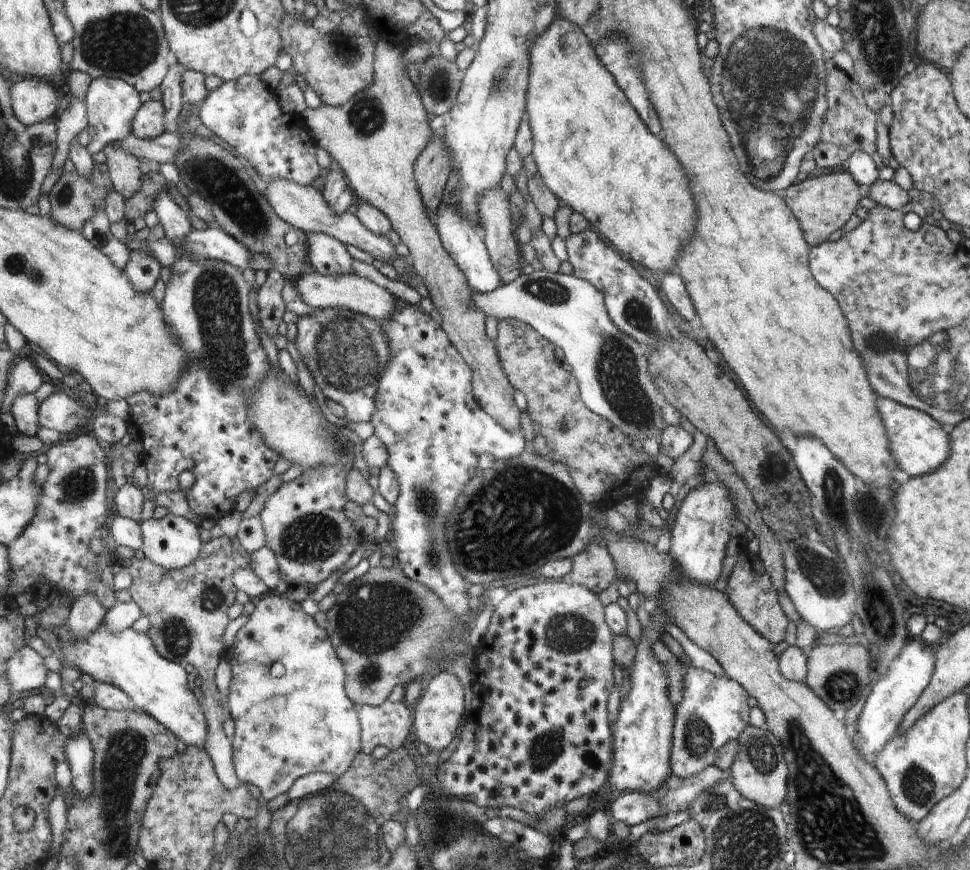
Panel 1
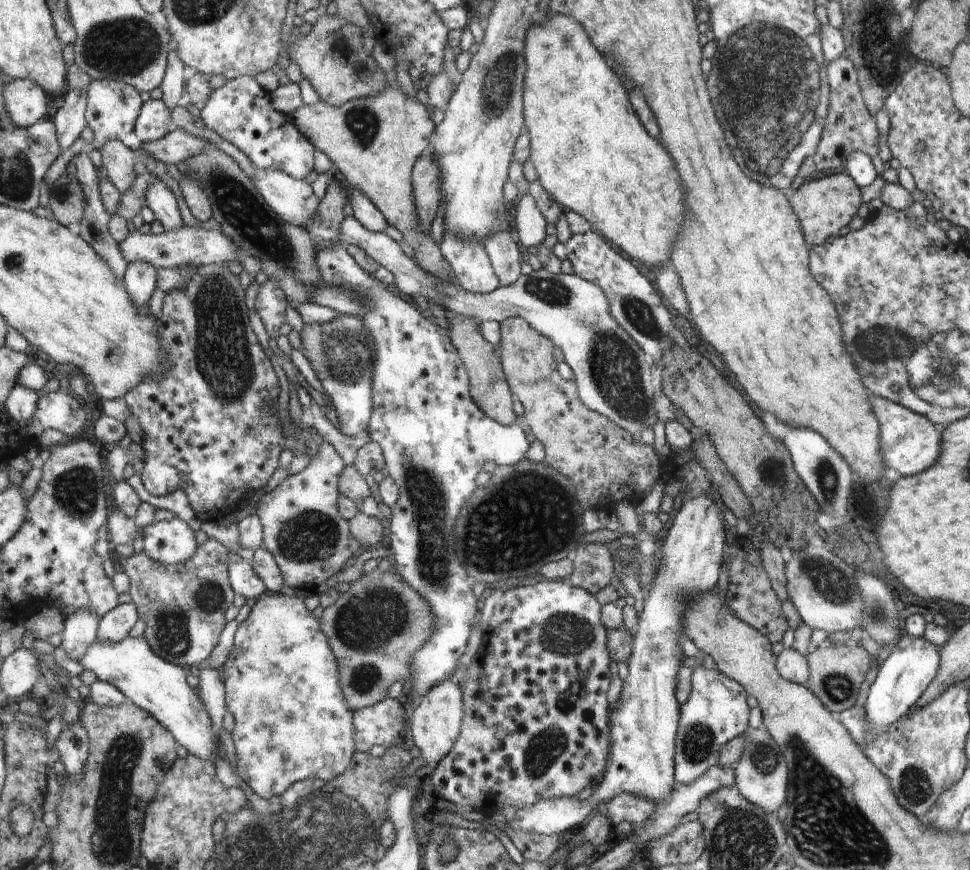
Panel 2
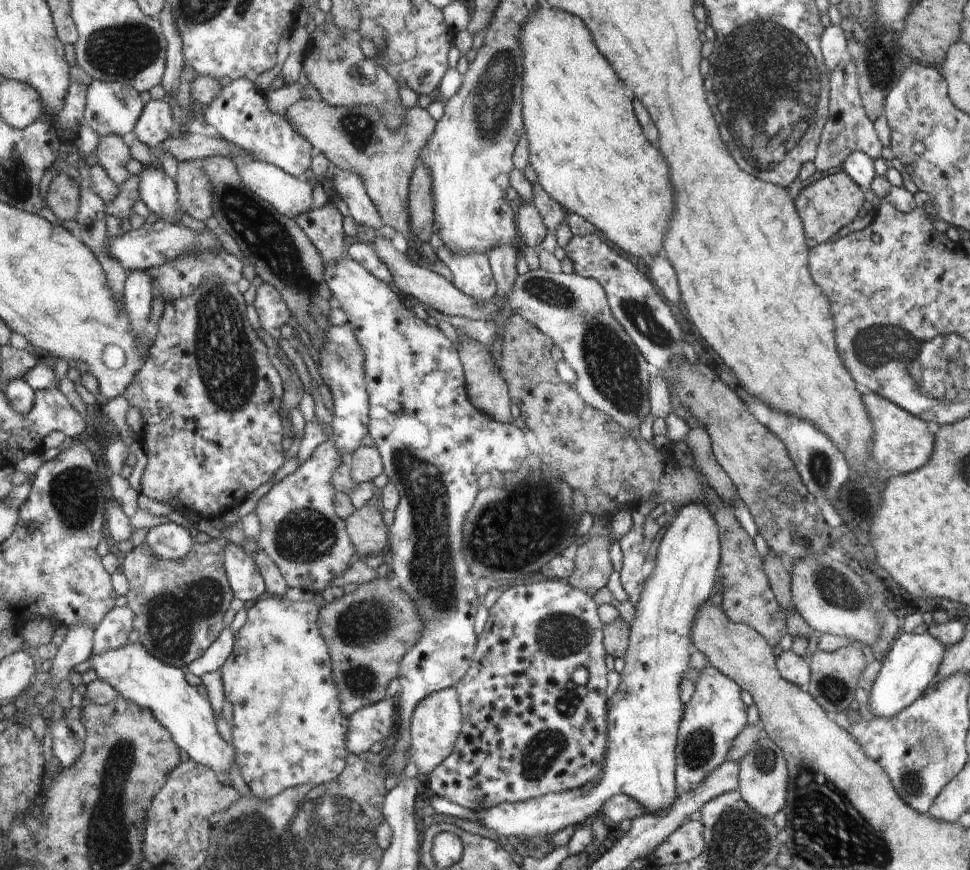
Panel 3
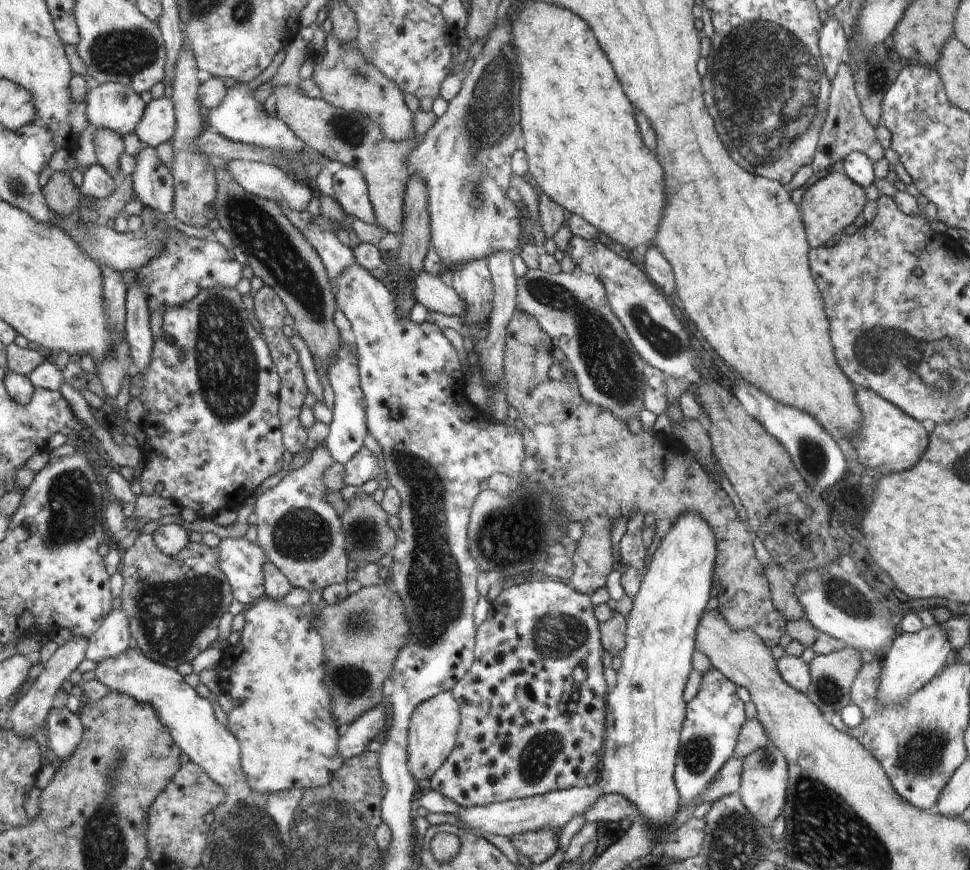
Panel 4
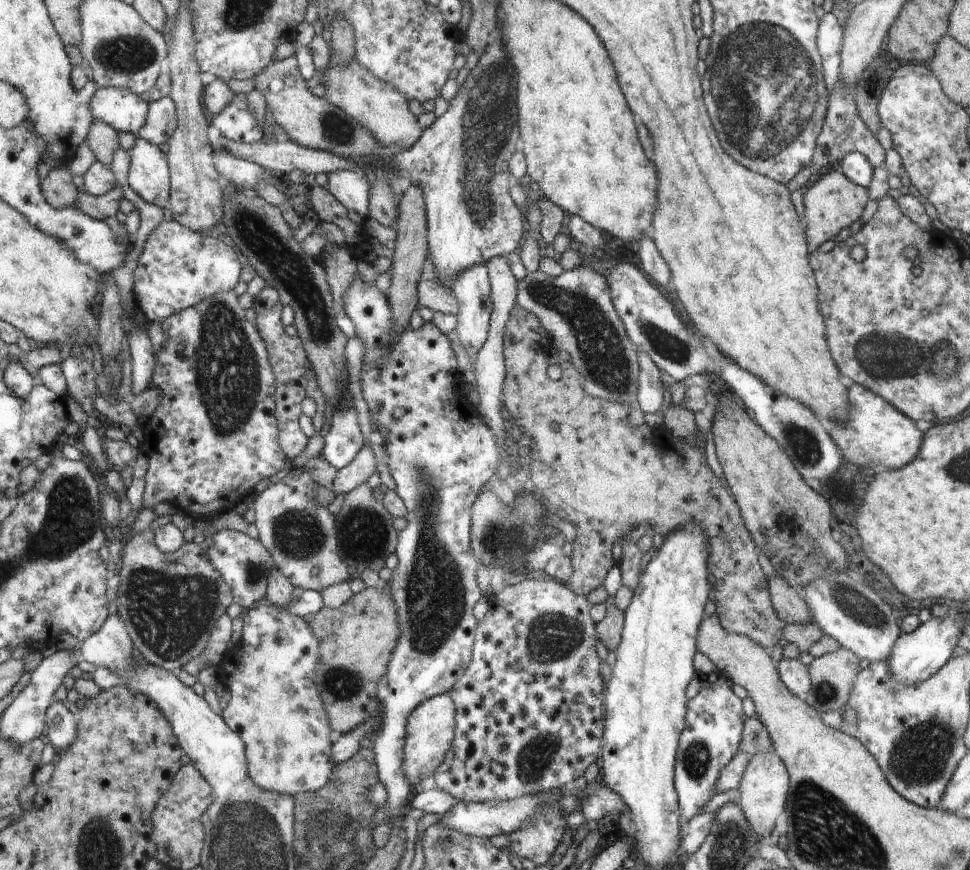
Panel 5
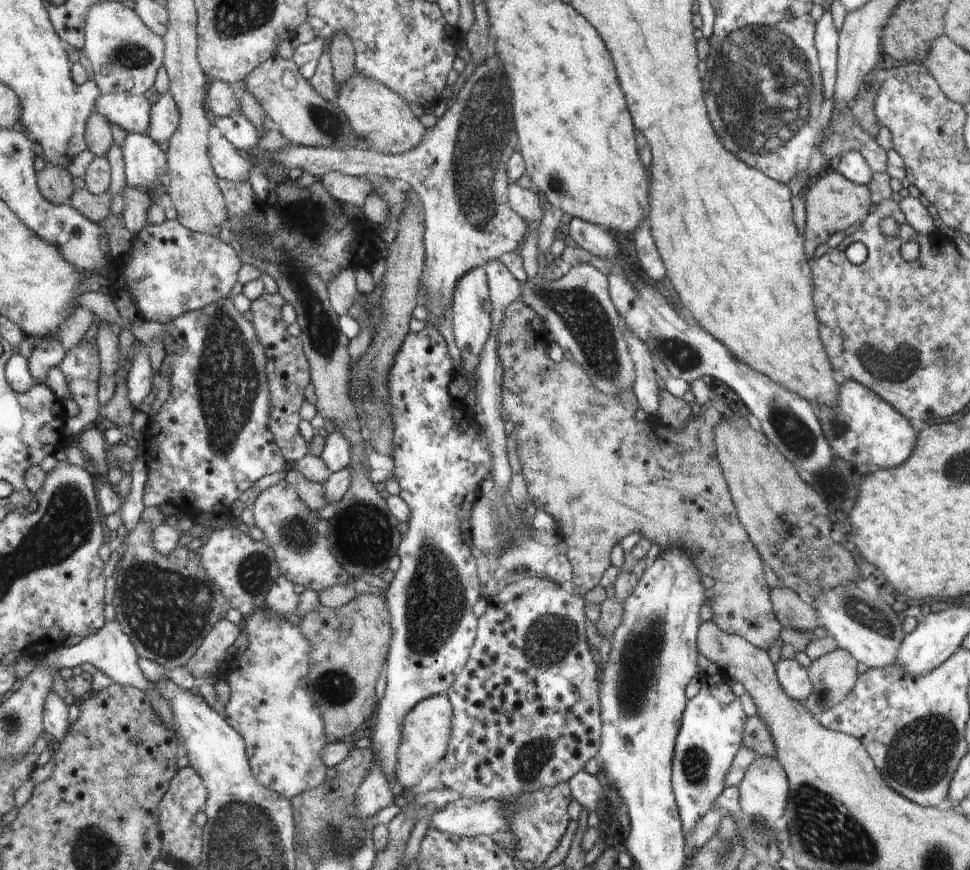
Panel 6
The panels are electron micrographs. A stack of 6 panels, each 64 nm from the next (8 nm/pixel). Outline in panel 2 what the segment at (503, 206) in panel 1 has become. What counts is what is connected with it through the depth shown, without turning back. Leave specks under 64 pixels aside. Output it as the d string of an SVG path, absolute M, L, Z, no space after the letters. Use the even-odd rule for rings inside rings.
M496 230L483 242L493 271L498 274L500 287L510 286L521 275L522 256L516 243L513 231L508 230Z

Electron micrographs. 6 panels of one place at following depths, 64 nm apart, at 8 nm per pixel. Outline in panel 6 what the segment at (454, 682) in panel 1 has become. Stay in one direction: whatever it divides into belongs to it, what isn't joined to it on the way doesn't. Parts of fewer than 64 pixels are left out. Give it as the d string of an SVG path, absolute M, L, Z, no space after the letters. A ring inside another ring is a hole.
M434 695L424 699L412 708L403 720L403 738L399 746L399 759L395 768L397 782L407 791L426 776L447 754L447 744L451 738L451 720L454 709L446 695Z

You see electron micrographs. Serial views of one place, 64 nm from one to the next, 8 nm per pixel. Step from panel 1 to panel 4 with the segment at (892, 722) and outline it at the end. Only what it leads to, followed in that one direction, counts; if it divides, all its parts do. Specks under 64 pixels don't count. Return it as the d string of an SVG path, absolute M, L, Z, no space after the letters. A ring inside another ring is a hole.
M938 623L930 627L924 626L919 633L900 634L892 642L888 653L882 657L884 668L878 690L880 702L884 707L902 705L945 668L953 652L946 630Z

